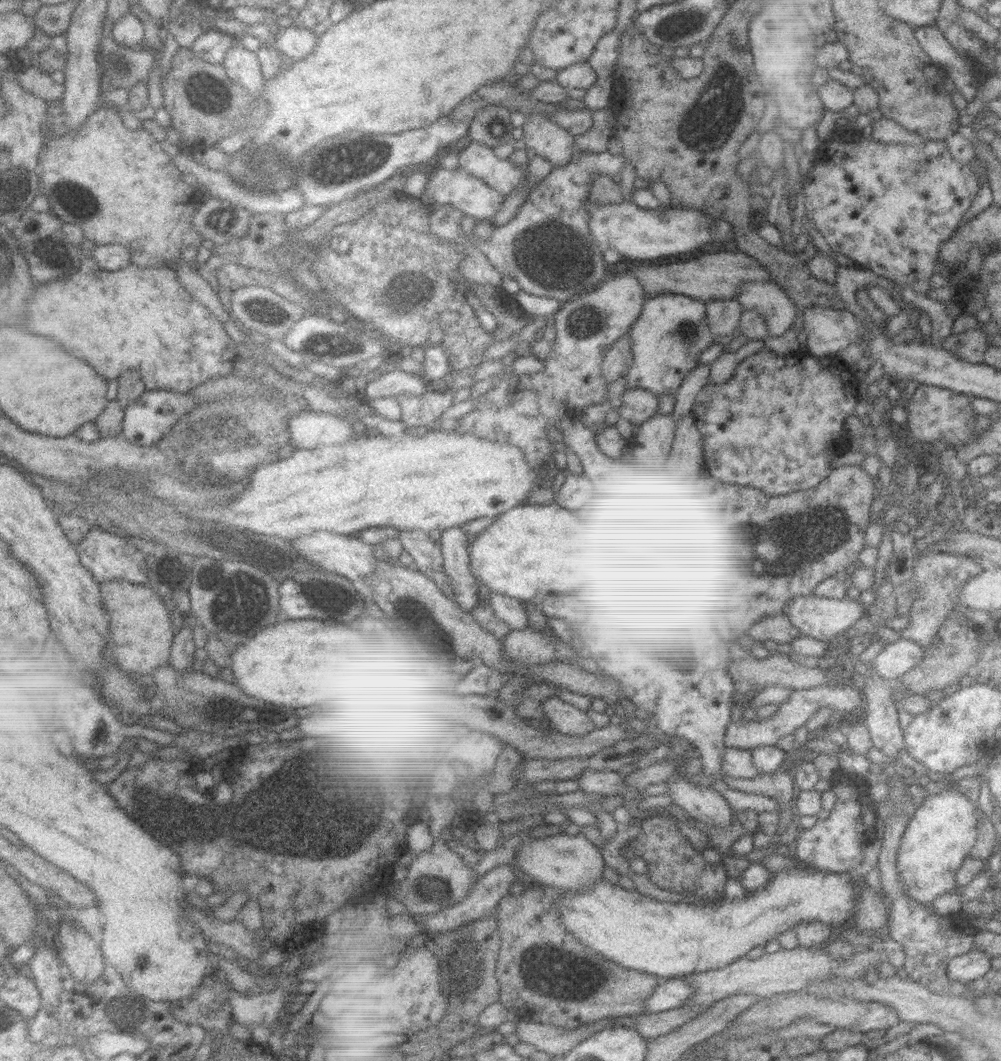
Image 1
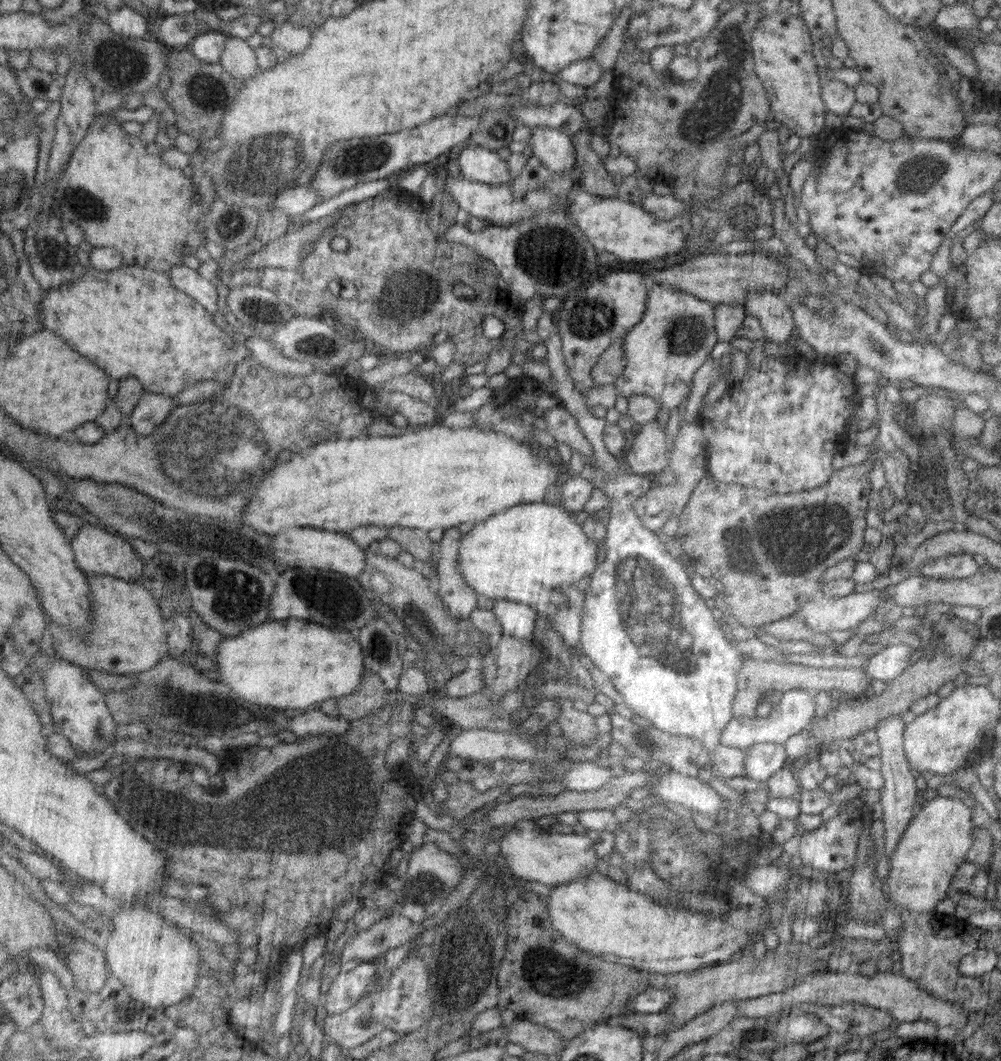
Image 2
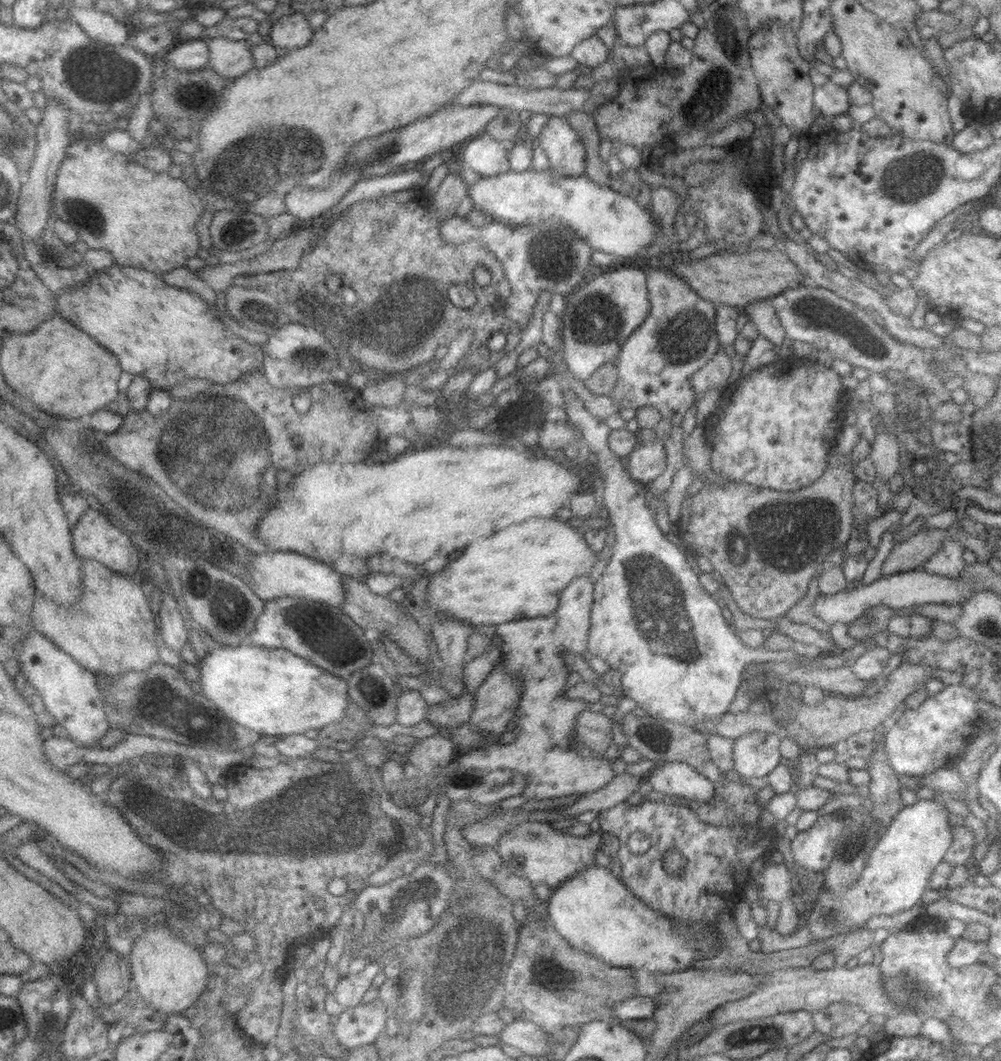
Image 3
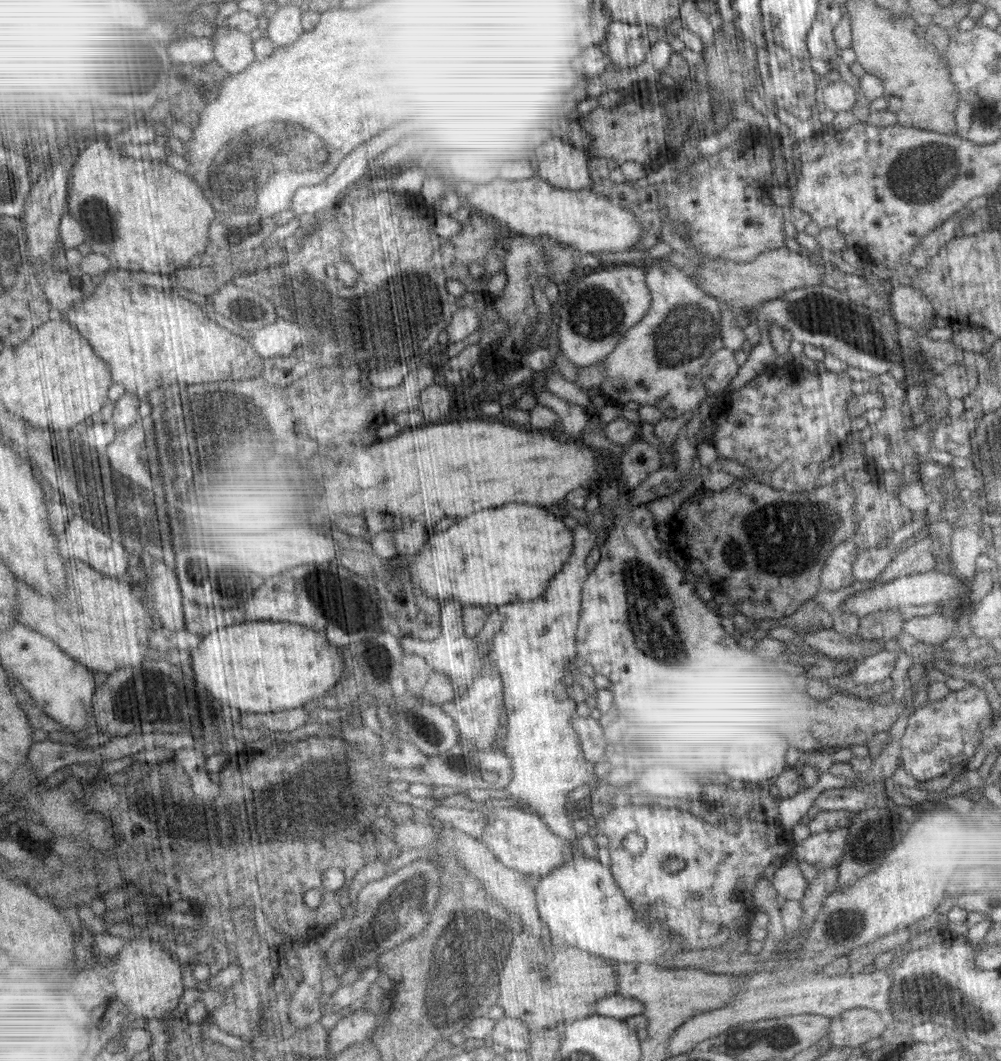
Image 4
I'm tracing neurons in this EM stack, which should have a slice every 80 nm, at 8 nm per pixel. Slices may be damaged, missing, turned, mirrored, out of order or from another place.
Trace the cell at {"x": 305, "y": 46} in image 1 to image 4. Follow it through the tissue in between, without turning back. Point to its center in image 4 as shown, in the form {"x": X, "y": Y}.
{"x": 284, "y": 28}

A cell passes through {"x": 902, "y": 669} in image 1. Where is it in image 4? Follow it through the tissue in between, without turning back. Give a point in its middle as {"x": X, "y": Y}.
{"x": 877, "y": 668}

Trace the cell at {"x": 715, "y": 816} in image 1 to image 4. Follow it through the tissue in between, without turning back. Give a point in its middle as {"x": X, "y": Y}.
{"x": 658, "y": 781}

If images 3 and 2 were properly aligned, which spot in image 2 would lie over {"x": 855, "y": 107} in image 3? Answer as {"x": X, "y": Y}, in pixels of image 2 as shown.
{"x": 864, "y": 103}

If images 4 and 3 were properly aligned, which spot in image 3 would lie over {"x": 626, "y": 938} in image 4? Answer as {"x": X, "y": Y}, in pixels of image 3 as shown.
{"x": 630, "y": 941}

